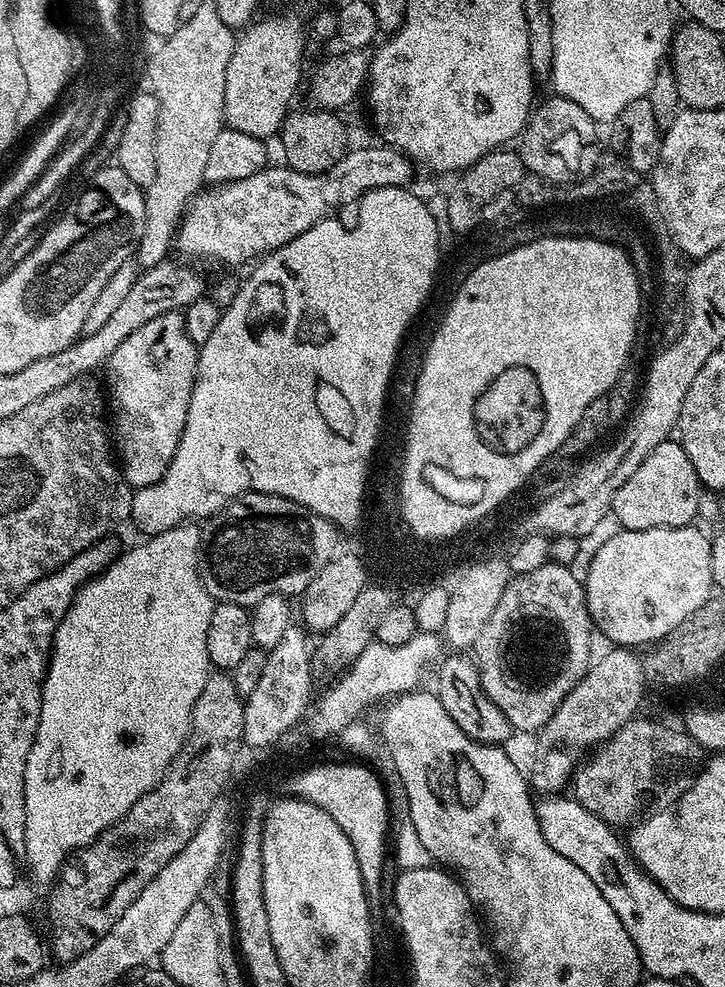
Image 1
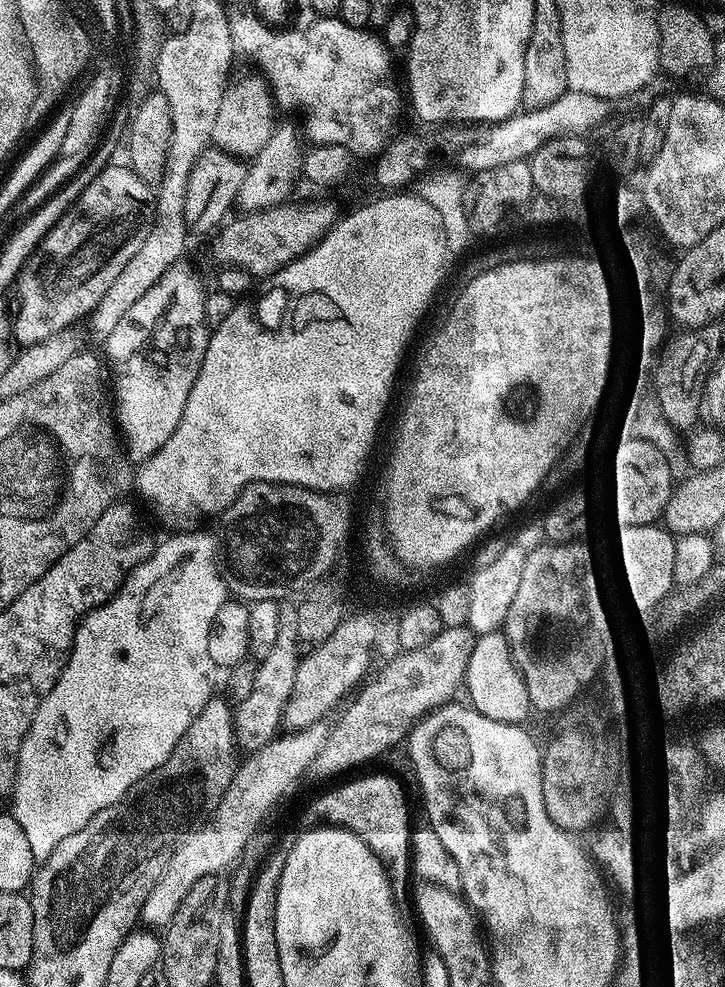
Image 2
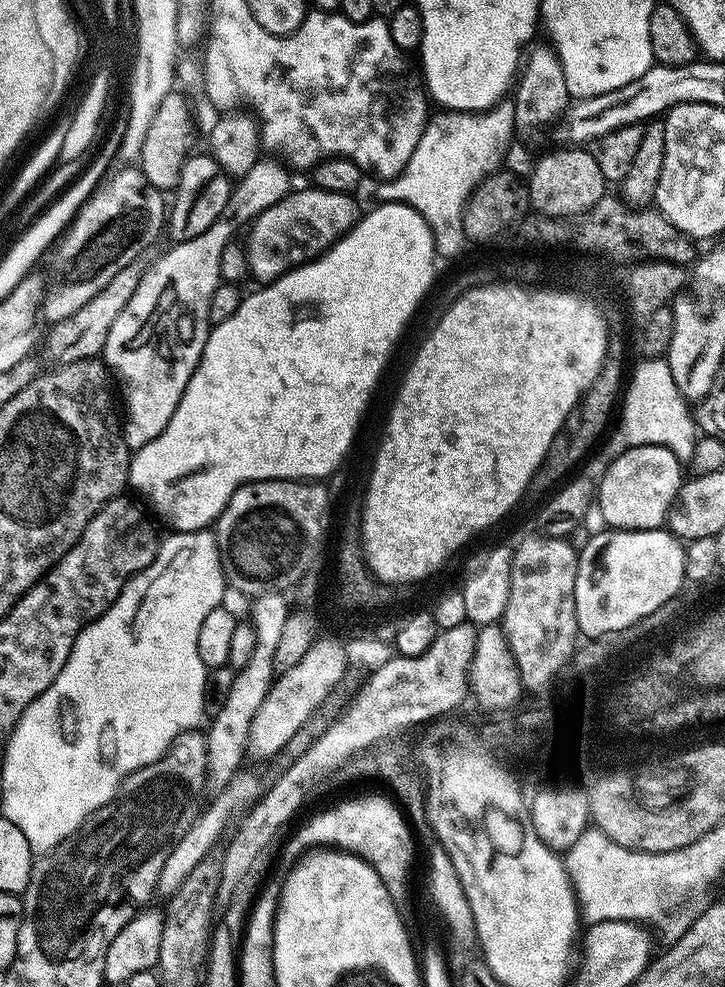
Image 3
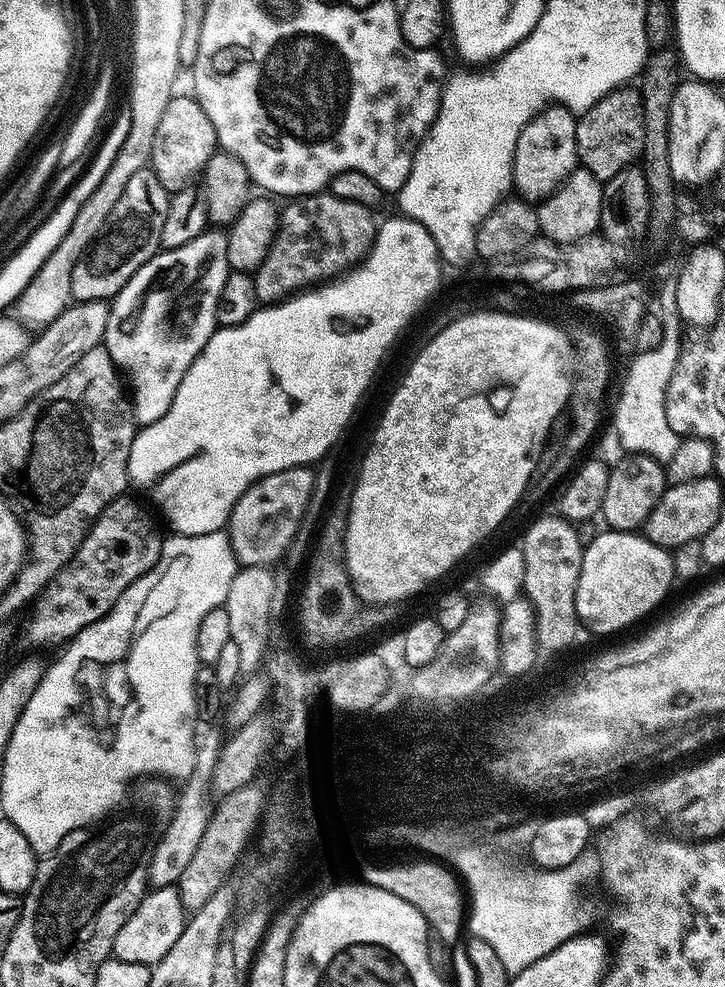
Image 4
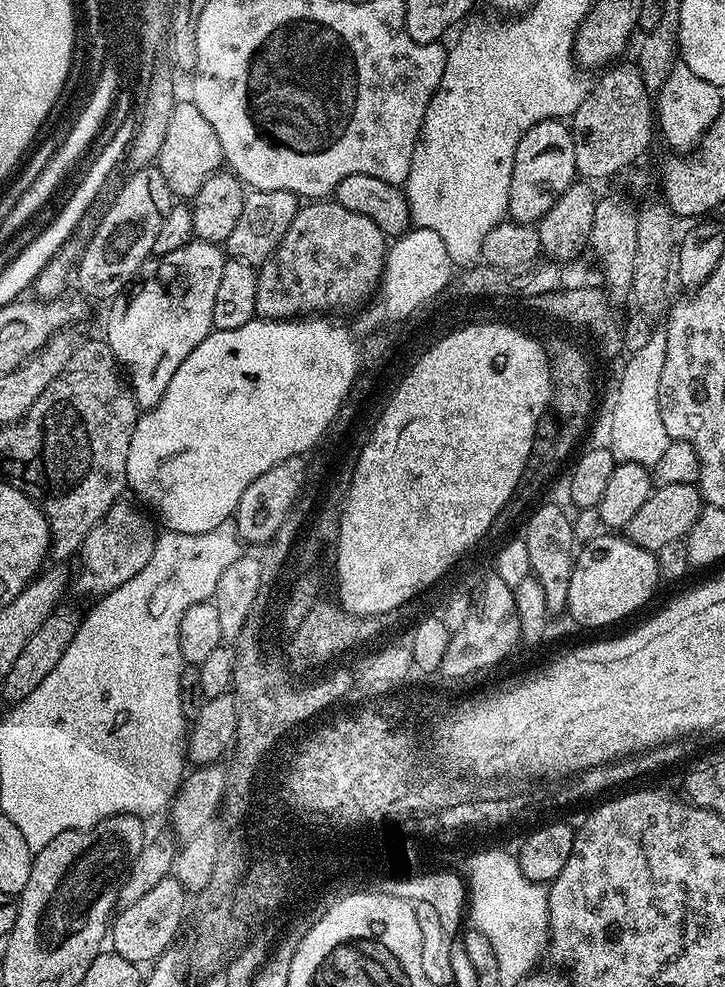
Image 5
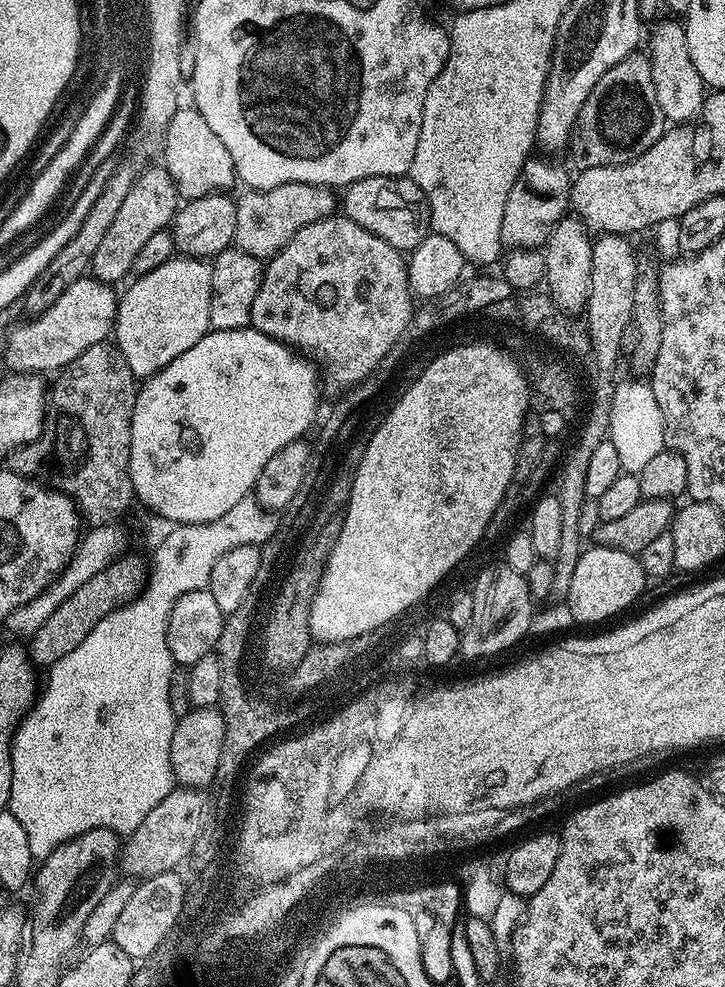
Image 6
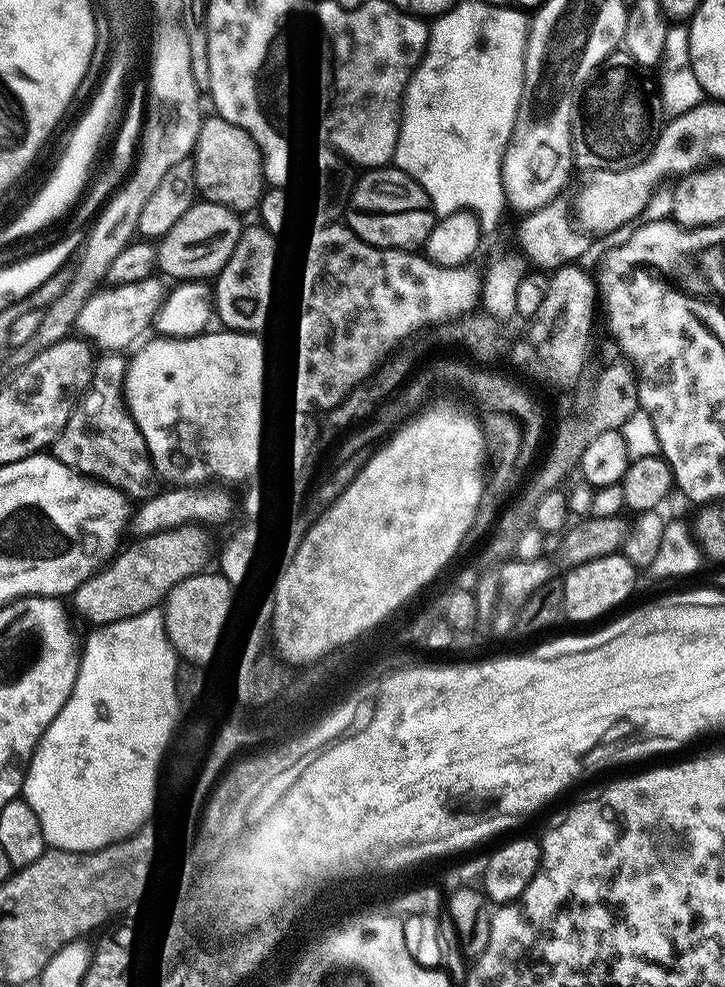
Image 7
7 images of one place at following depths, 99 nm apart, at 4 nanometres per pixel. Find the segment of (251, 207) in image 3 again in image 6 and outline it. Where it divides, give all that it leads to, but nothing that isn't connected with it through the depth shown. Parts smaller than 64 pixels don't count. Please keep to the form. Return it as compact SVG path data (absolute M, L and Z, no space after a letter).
M180 254L133 281L118 300L114 343L126 358L132 375L147 378L208 335L212 266L207 259Z

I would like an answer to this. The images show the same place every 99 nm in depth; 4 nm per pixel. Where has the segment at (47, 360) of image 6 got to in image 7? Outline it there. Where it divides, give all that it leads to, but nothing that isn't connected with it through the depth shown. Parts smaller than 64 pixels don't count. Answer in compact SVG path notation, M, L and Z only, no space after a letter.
M153 275L142 282L101 287L82 306L82 312L76 318L75 331L80 331L79 335L85 341L91 342L97 349L104 348L100 350L108 354L123 353L123 348L131 349L141 339L139 336L147 326L149 328L156 309L166 294L163 284L165 281L159 279Z

